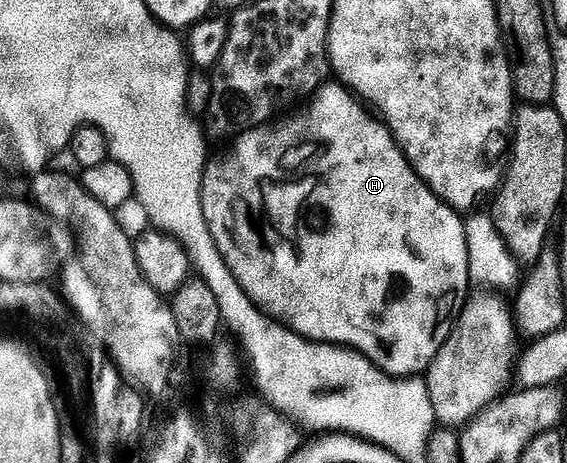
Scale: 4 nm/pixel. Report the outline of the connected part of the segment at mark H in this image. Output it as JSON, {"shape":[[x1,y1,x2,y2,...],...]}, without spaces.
{"shape":[[328,81,310,96,308,103,311,104,300,115,288,114,283,117,288,119,280,118,264,123,262,127,254,127,244,135,236,135,228,151,220,155,212,154,208,158,203,171,201,205,209,233,213,233,213,241,217,249,221,249,221,257,225,257,225,265,229,265,233,277,237,277,245,293,259,306,260,311,312,343,329,343,366,355,386,375,422,376,437,357,443,342,451,336,453,320,468,302,467,290,473,287,469,273,468,228,465,223,463,228,459,220,462,219,460,212,448,207,429,190,403,155,394,135,348,88,338,82]]}

